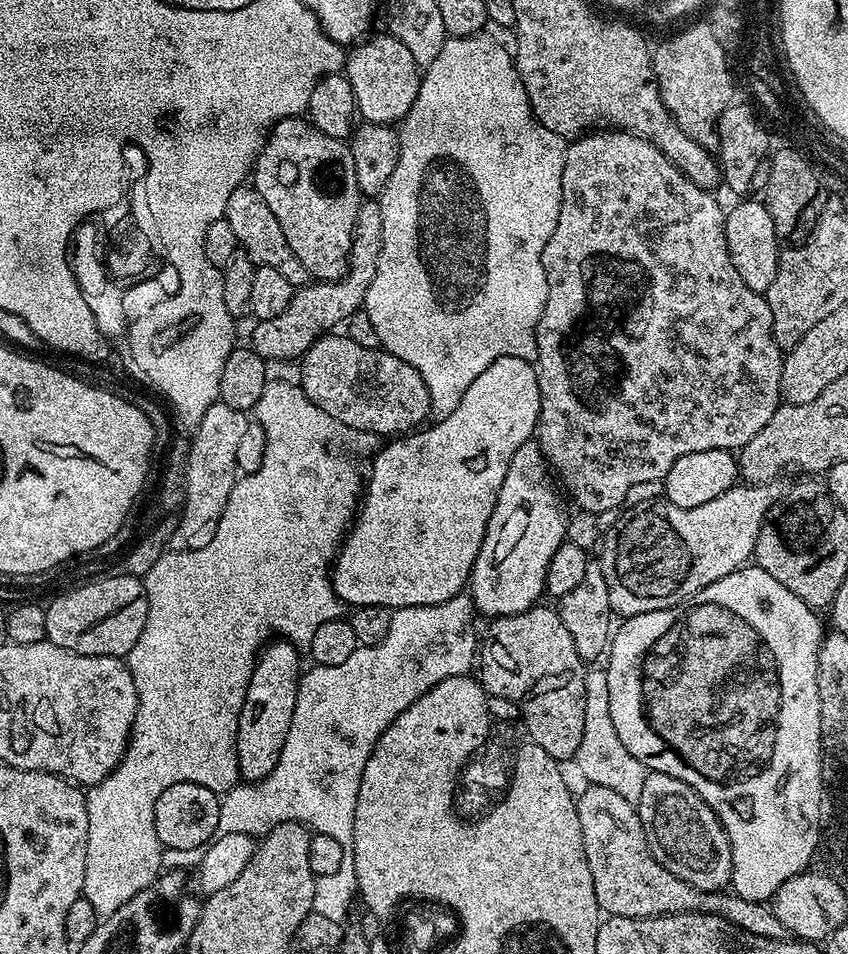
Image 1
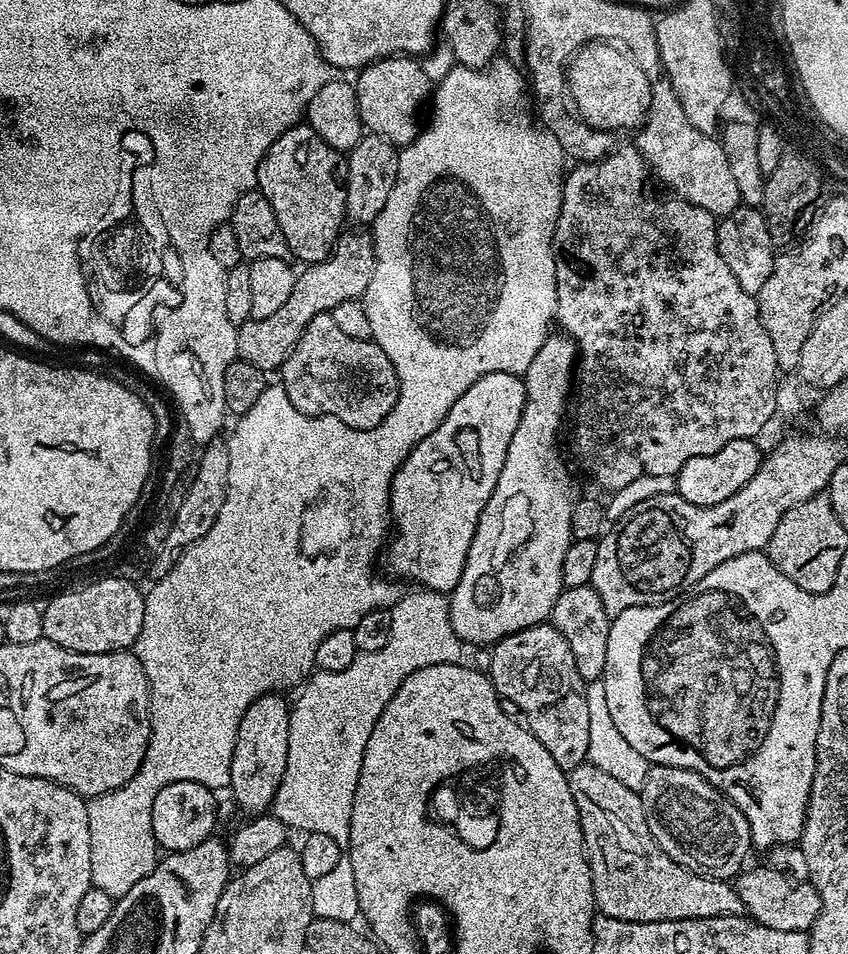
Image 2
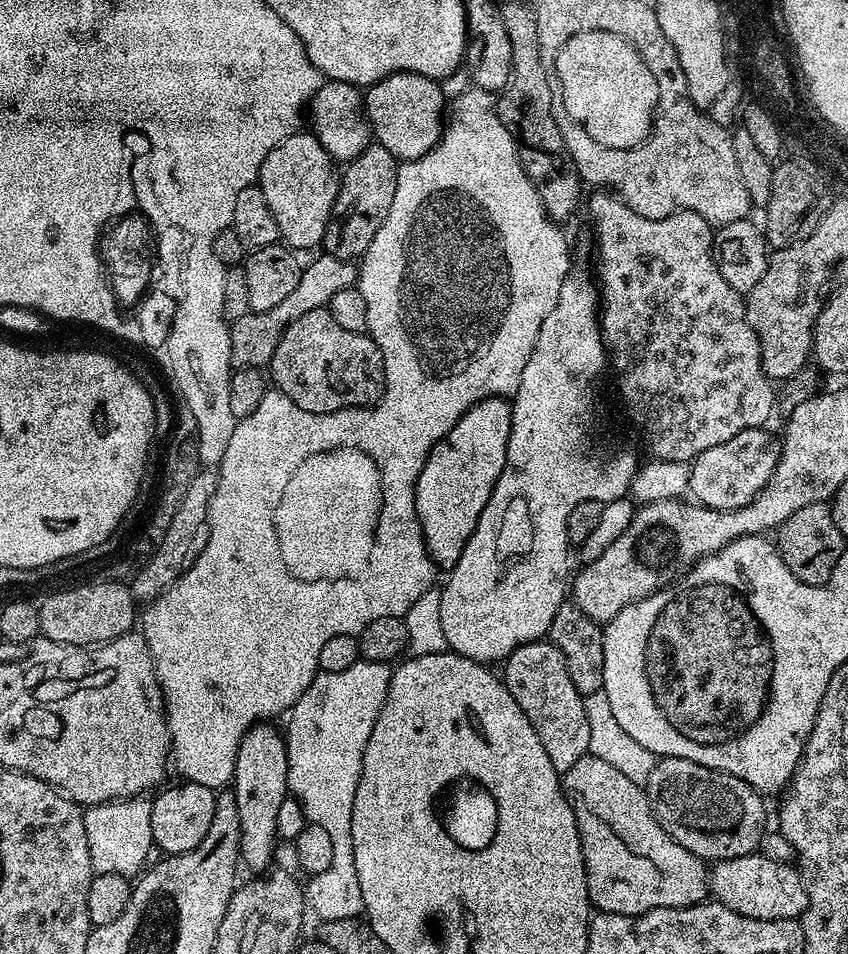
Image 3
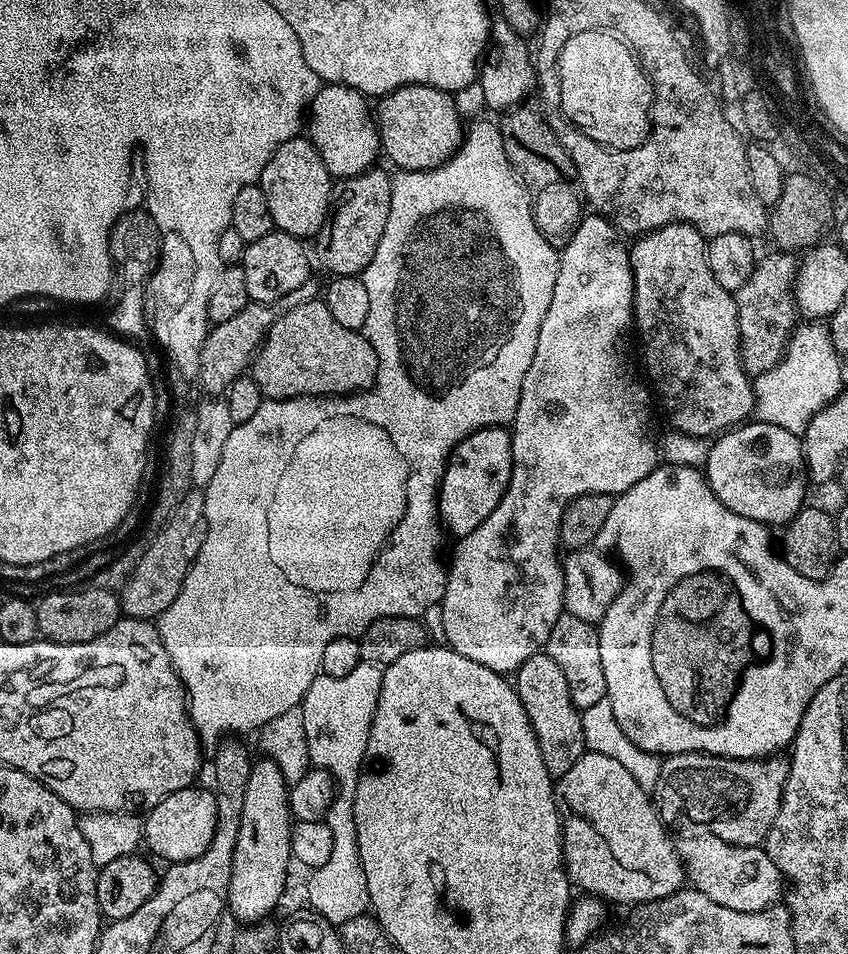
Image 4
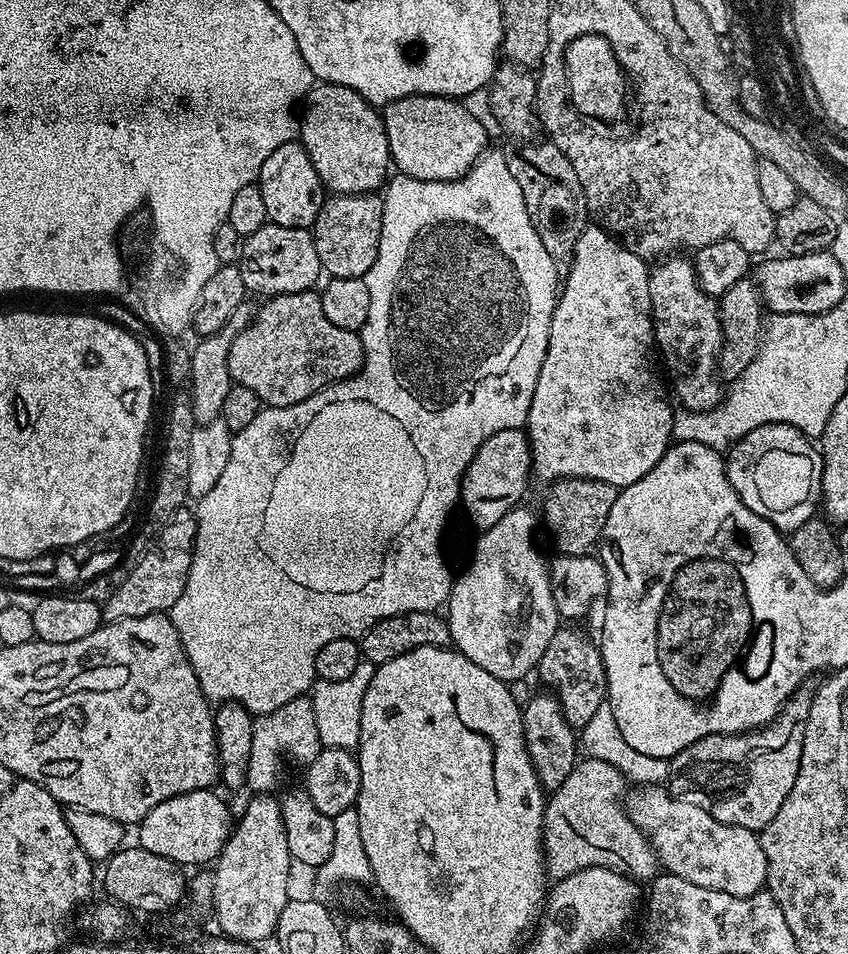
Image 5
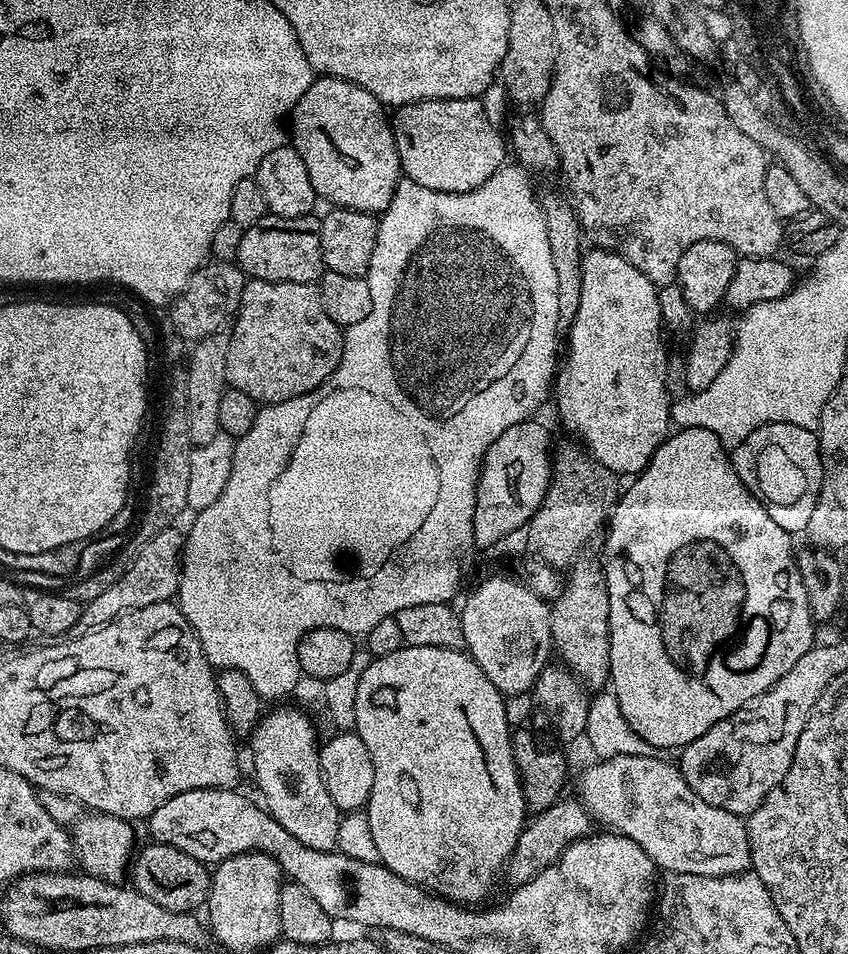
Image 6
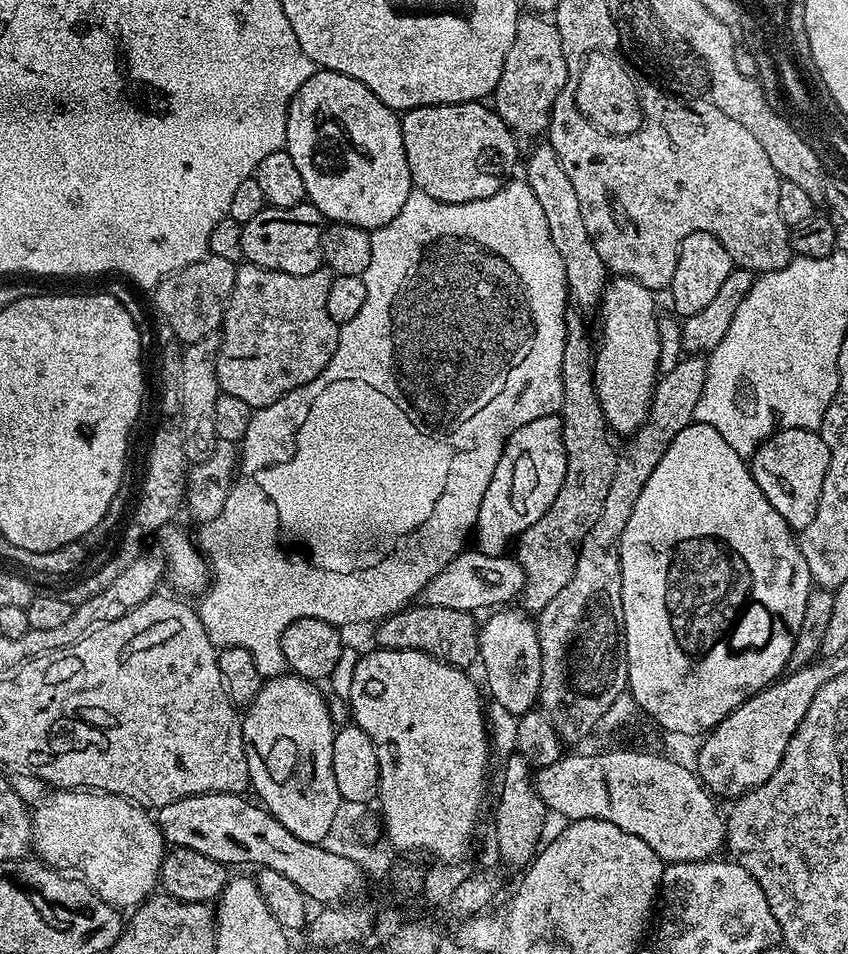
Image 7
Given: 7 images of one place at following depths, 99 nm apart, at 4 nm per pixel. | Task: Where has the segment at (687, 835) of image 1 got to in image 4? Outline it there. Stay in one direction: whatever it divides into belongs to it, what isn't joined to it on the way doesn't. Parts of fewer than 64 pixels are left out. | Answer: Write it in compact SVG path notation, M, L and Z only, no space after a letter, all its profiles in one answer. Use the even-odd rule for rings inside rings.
M683 752L667 757L661 763L654 793L661 820L671 822L685 812L696 823L693 825L712 832L727 844L743 848L763 845L774 818L778 818L788 781L789 761L780 759L784 758L731 760L705 752Z

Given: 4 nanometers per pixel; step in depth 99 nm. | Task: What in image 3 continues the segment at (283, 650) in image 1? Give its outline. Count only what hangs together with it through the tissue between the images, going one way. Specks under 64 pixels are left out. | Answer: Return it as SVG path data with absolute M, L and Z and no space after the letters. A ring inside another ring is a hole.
M261 722L253 726L242 738L236 755L236 774L234 791L238 806L238 822L242 822L242 842L240 855L243 863L252 868L264 868L272 860L272 851L278 845L278 812L282 810L282 802L289 799L288 790L288 741L285 733L275 728L275 723Z

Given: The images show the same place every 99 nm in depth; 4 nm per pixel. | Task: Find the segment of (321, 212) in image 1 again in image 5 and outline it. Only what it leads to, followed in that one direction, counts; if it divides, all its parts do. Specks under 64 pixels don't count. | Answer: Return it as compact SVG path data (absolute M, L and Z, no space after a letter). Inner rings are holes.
M291 140L286 142L286 146L278 146L278 150L274 150L274 154L266 158L266 162L262 162L258 183L262 203L266 206L266 214L271 223L311 229L324 205L326 189L318 178L318 170L314 170L314 162L310 162L310 154L306 154L303 144Z

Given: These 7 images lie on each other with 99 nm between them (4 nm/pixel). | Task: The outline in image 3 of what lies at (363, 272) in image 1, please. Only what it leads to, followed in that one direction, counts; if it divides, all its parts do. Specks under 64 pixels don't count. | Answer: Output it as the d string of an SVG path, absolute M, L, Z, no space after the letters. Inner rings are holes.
M320 254L317 260L312 260L303 265L298 286L294 286L294 291L287 298L282 298L274 310L265 312L249 311L244 316L239 316L231 321L228 333L232 343L232 363L236 366L246 368L260 368L272 363L272 355L283 334L302 314L310 314L310 310L318 310L328 305L330 298L338 294L338 290L346 290L353 287L358 280L358 268L353 261L340 260L336 256Z

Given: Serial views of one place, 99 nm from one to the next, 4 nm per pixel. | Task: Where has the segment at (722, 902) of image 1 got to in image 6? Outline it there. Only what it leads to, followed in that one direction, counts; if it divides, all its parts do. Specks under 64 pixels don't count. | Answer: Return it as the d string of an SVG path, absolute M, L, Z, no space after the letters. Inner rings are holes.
M561 798L555 804L549 806L544 812L537 812L525 823L522 834L510 854L507 864L502 869L503 879L508 879L509 889L521 888L526 882L530 882L542 870L557 860L571 846L575 840L589 835L590 817L588 811L580 805L575 798Z

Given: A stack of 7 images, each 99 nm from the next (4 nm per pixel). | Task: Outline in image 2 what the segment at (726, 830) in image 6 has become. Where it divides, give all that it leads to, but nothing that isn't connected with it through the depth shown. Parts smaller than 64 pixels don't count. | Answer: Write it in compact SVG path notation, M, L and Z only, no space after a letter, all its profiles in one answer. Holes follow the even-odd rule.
M750 868L741 871L734 880L738 898L742 898L744 903L745 913L757 924L770 926L770 930L808 932L813 922L820 917L820 898L816 887L807 879L787 876L776 868Z

